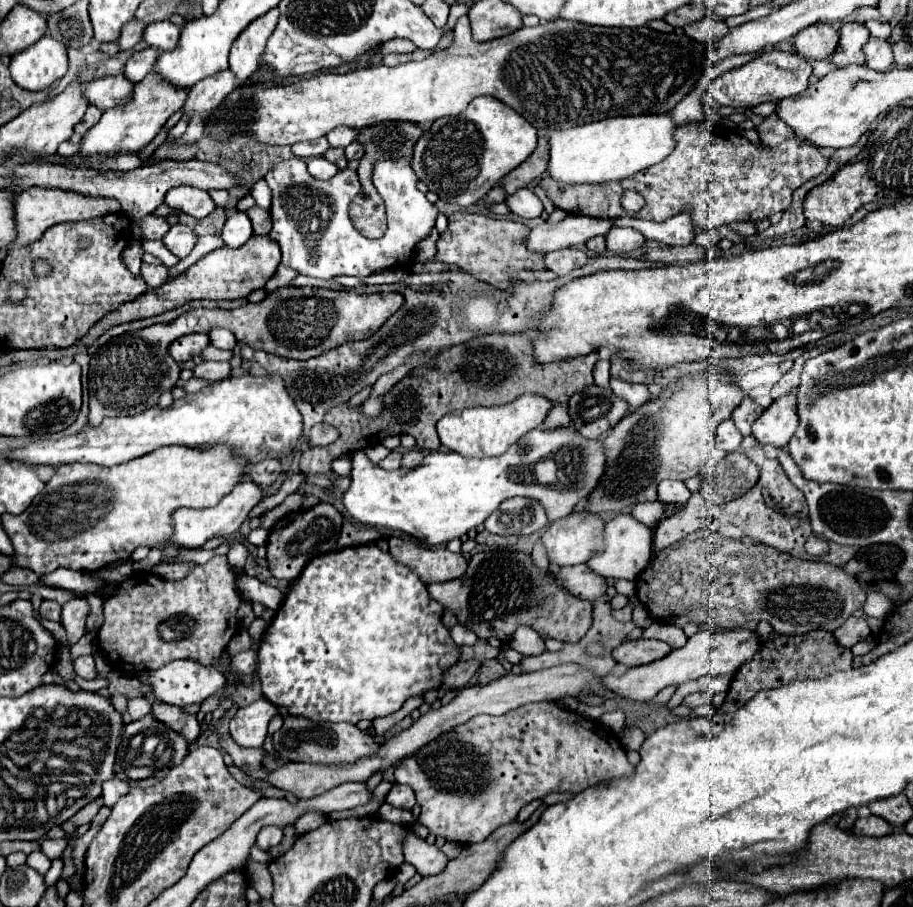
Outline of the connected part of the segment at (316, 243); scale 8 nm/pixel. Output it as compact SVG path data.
M294 158L276 164L264 180L274 196L270 208L274 222L270 238L278 242L282 250L282 264L320 280L334 280L338 276L366 278L380 270L408 266L414 258L416 244L430 236L438 216L438 208L416 188L418 178L406 160L382 160L374 166L372 182L386 202L388 216L388 230L376 240L362 236L350 220L350 202L362 192L358 174L350 168L330 180L314 180L306 170L306 162Z

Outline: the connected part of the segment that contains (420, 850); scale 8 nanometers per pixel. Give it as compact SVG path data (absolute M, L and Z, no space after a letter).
M412 832L404 840L404 858L408 864L416 868L420 876L434 876L440 874L450 858L438 850L436 846L430 846L426 840L416 838Z

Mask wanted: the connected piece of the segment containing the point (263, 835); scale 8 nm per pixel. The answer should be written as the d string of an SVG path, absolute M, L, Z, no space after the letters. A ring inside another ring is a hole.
M266 826L266 828L260 830L256 844L258 844L260 850L266 852L266 850L278 846L278 844L282 842L282 838L284 838L284 832L282 832L280 828L276 828L276 826Z

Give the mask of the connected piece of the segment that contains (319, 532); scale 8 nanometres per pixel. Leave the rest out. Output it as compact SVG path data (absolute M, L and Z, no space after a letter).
M318 504L310 510L298 510L294 514L284 516L272 526L266 544L270 574L274 578L284 578L288 582L294 582L310 560L336 550L340 528L342 528L342 516L332 504Z

